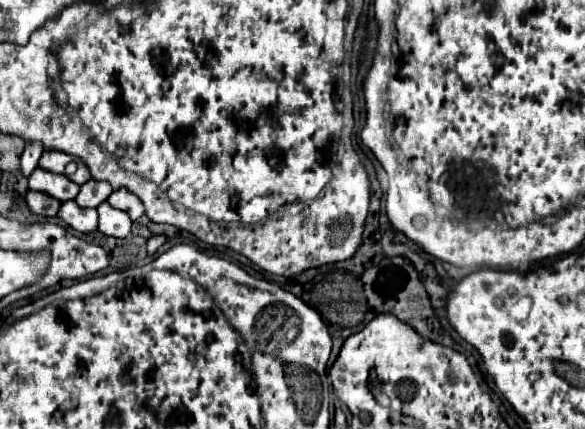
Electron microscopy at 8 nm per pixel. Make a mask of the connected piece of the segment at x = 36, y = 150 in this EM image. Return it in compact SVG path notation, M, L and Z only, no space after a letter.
M26 142L26 148L22 152L22 160L20 160L20 170L24 172L24 176L28 176L36 166L38 166L38 158L42 154L42 146L40 142Z

